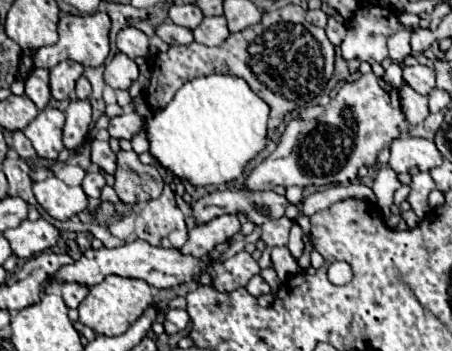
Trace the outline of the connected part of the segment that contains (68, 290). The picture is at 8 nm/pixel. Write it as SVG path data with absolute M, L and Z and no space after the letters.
M72 282L72 284L62 284L60 292L62 292L62 298L64 298L64 302L66 302L68 308L78 308L78 304L86 298L88 288L82 286L82 284Z

